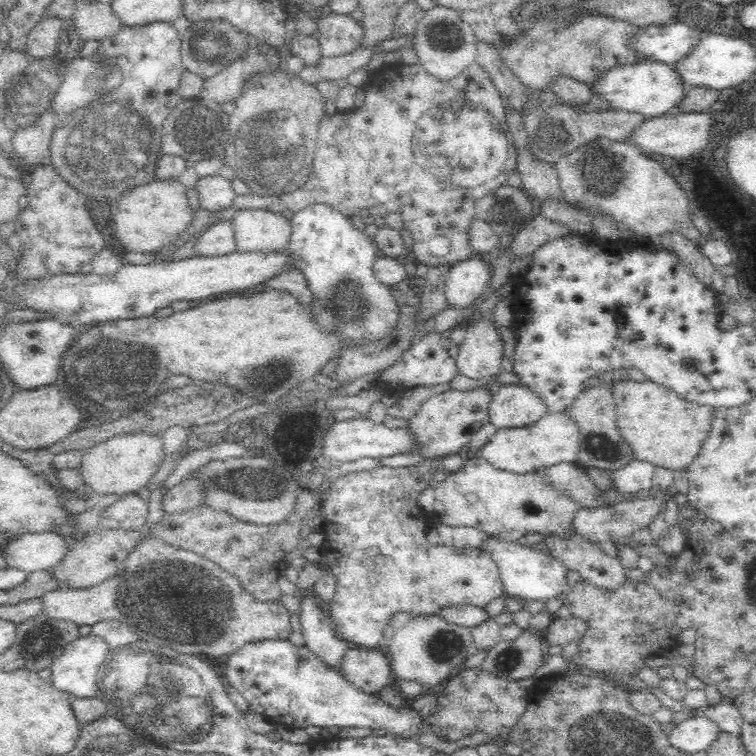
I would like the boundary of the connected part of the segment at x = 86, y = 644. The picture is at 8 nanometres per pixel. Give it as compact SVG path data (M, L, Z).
M92 633L78 637L50 664L50 682L59 691L78 698L96 697L98 667L109 650L108 643Z

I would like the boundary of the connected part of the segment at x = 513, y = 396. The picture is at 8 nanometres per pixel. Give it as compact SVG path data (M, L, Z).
M502 385L489 404L489 417L497 429L522 428L542 418L546 412L545 401L524 385Z

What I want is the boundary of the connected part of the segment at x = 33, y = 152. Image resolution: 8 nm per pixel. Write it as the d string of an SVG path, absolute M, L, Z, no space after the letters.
M46 111L29 126L20 126L13 132L12 144L23 163L29 166L40 165L50 159L50 140L55 126L54 112Z

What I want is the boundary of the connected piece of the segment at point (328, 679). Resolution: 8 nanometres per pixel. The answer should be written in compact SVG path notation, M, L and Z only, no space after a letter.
M289 638L286 640L257 640L241 646L236 652L226 656L224 674L226 685L238 691L249 706L249 717L263 715L275 724L288 723L298 730L308 725L321 726L325 732L341 727L387 729L400 738L412 739L421 730L424 718L413 708L394 708L375 696L360 690L348 682L340 673L330 669L305 644L296 645Z

